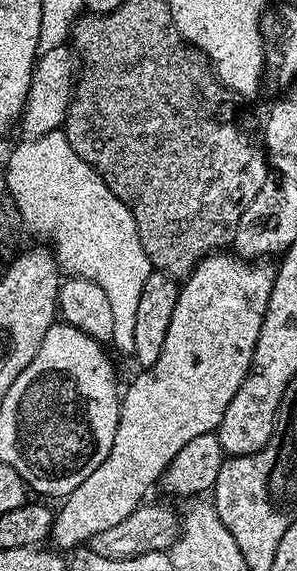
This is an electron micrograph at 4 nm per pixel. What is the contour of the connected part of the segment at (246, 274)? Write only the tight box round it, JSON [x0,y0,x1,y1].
[52,252,276,547]

